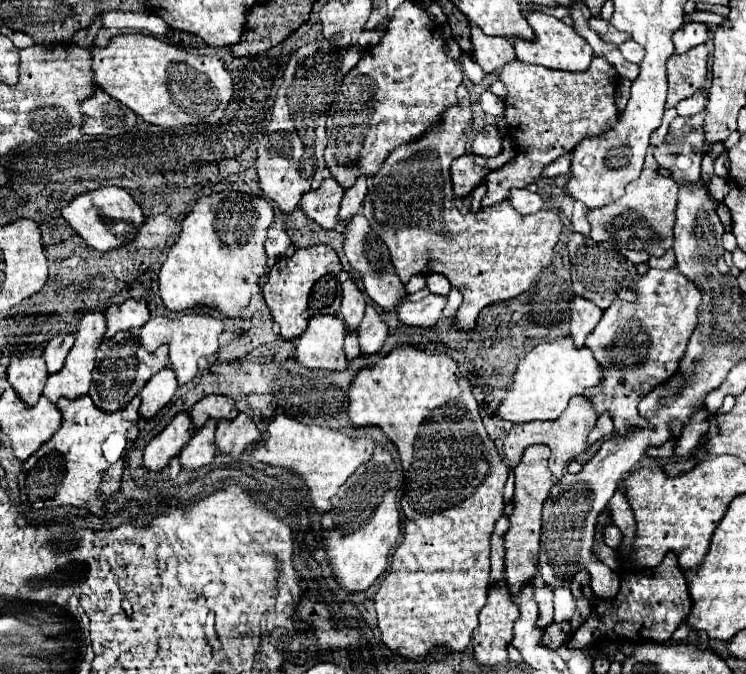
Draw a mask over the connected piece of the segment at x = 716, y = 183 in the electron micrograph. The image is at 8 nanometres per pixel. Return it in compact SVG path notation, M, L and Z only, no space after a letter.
M714 177L714 179L710 181L710 185L708 185L708 191L710 191L710 197L712 197L716 203L720 203L720 201L728 195L728 183L726 183L724 179Z

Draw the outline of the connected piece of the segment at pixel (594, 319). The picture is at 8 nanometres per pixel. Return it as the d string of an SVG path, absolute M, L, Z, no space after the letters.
M576 297L572 299L572 319L570 319L570 337L576 347L584 347L584 339L598 325L602 311L588 299Z

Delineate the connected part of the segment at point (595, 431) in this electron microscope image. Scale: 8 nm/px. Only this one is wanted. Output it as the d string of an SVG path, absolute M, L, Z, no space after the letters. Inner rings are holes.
M608 413L600 415L600 419L596 421L596 425L592 427L592 431L590 431L590 435L588 435L588 447L590 447L592 443L596 443L596 441L608 437L608 435L612 433L612 429L614 429L614 425L612 425L610 415L608 415Z

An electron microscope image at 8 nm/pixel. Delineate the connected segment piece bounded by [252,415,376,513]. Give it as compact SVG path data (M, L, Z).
M278 415L268 425L264 441L252 449L252 455L260 463L294 471L308 487L314 509L318 509L320 513L328 513L332 509L332 497L360 465L370 461L374 447L376 443L370 437L352 439L328 427L308 425L294 417Z

